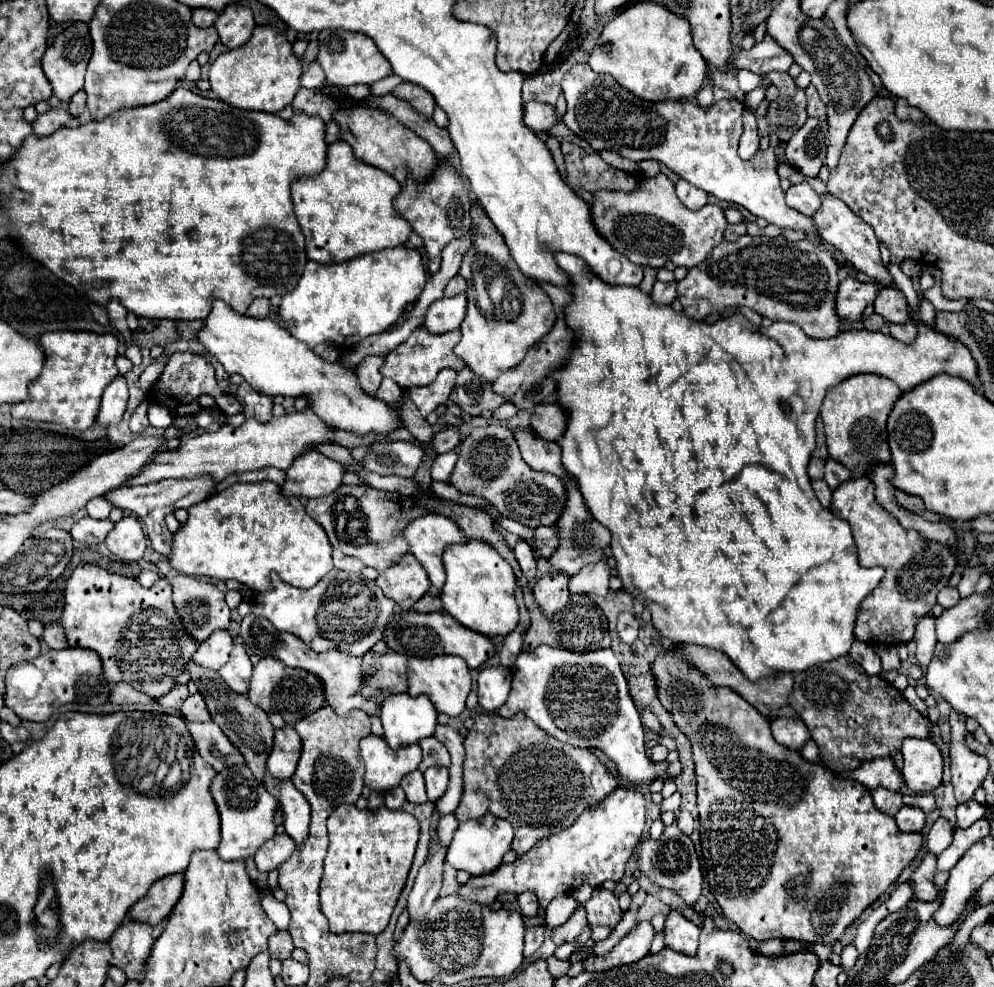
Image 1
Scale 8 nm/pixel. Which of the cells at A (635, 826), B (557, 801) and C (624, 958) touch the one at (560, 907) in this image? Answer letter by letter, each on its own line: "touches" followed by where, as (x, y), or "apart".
A: touches (554, 897)
B: apart
C: apart

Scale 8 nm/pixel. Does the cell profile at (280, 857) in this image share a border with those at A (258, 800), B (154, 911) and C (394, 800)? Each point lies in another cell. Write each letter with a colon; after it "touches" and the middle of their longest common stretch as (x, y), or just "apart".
A: touches (264, 842)
B: apart
C: apart

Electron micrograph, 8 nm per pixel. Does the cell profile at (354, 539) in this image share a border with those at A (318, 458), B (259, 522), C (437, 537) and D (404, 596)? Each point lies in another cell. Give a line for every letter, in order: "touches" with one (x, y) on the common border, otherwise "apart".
A: touches (326, 494)
B: touches (319, 525)
C: touches (411, 522)
D: touches (394, 563)

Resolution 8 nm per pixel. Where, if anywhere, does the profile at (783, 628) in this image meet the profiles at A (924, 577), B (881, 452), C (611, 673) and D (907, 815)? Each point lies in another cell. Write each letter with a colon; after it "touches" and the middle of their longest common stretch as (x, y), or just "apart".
A: touches (858, 564)
B: touches (855, 374)
C: apart
D: apart

